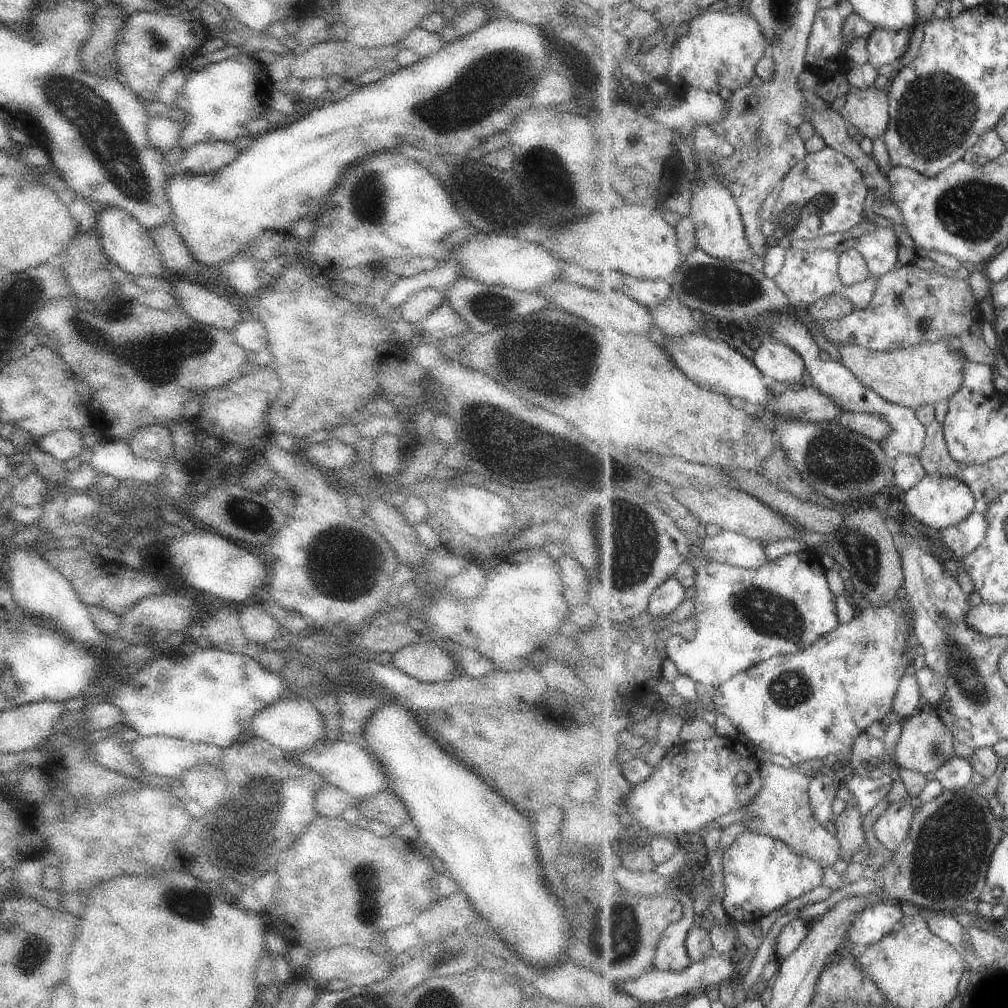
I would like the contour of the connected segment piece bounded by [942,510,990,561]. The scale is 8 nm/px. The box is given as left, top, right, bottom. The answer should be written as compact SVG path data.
M976 512L964 522L942 531L942 542L954 552L957 559L965 560L988 536L986 513Z

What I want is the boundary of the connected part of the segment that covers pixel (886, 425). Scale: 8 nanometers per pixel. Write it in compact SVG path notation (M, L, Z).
M846 411L836 418L836 422L848 430L855 430L858 434L864 434L881 443L892 432L892 424L878 414Z

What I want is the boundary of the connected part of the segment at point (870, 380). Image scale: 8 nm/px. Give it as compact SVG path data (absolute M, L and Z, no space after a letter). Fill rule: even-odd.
M946 338L940 342L926 342L898 350L875 351L862 345L840 346L841 362L850 368L864 386L872 388L884 400L902 404L914 410L952 398L964 384L964 356L948 346Z

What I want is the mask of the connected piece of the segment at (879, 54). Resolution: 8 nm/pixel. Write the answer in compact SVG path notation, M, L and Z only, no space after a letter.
M880 28L868 39L869 62L881 71L894 70L898 66L898 61L903 58L910 48L910 38L912 28L900 31Z

